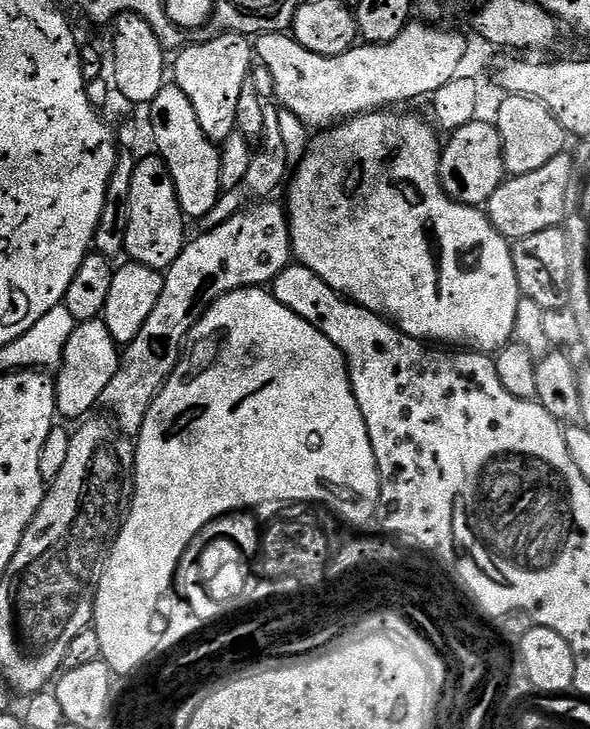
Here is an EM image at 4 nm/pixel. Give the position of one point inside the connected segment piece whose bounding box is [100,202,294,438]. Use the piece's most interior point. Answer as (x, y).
(249, 250)

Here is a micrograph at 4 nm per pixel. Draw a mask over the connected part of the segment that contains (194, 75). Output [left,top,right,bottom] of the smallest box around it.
[170,32,254,145]

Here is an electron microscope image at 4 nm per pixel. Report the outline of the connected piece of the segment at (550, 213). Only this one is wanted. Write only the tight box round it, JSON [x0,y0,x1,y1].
[487,154,572,242]

